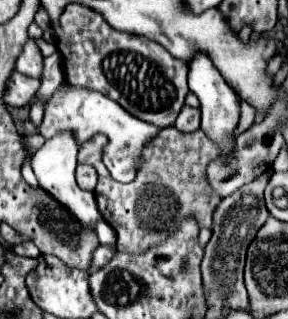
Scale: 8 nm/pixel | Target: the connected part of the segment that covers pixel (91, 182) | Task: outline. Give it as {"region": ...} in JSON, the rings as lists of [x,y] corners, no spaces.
{"region":[[[78,164],[78,168],[76,168],[76,182],[78,182],[80,188],[92,192],[94,186],[96,186],[96,170],[92,166]]]}

